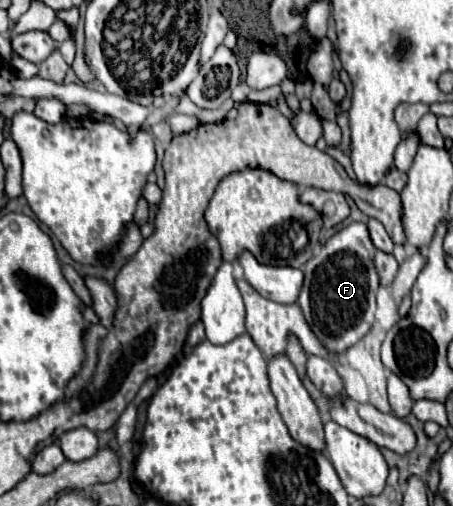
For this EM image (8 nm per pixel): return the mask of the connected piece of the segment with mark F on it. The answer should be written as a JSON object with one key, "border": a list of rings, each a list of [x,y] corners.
{"border":[[[347,225],[327,239],[321,251],[311,257],[303,269],[305,281],[297,303],[311,331],[333,355],[341,355],[355,345],[373,325],[375,295],[379,289],[379,275],[373,257],[375,247],[369,239],[367,225]]]}

